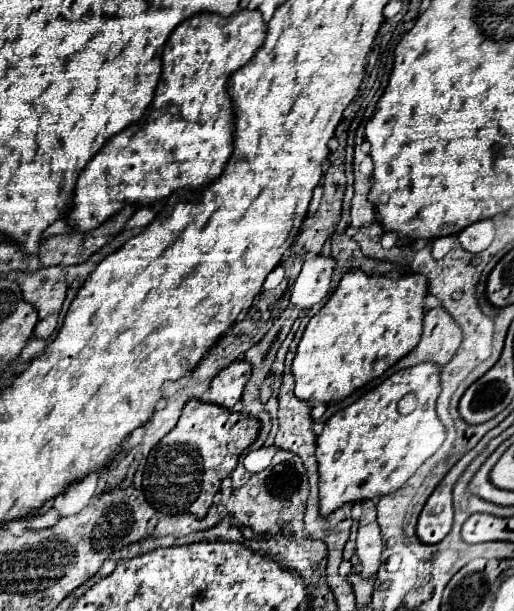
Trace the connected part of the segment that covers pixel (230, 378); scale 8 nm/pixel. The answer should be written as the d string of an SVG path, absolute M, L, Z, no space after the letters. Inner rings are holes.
M246 360L232 362L228 368L224 368L210 386L210 402L222 408L232 408L246 386L250 378L250 364Z

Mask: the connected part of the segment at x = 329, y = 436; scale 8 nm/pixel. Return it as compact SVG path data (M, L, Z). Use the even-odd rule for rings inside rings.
M432 364L400 370L324 424L316 444L320 516L332 514L346 502L356 504L396 492L442 446L446 430L434 410L440 384L432 384L432 370ZM408 392L416 394L418 406L412 414L402 416L392 400Z

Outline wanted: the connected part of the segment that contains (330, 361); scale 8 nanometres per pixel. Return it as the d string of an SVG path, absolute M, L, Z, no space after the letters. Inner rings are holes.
M362 270L346 272L336 292L308 322L292 364L296 378L294 396L310 404L334 404L374 378L416 348L422 336L426 278L406 274L396 280L366 276Z

